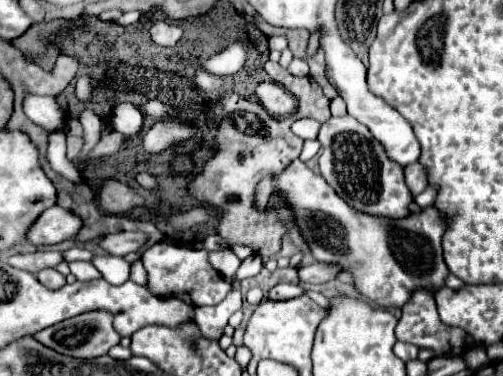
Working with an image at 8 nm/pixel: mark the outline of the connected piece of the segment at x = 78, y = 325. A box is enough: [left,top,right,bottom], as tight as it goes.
[36,309,120,359]

